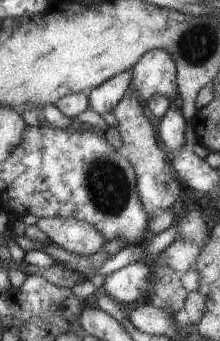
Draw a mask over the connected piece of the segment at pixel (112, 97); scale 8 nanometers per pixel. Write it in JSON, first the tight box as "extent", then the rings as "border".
{"extent":[88,69,132,115],"border":[[[131,69],[123,70],[115,77],[98,85],[96,89],[92,89],[88,94],[89,108],[100,115],[114,110],[125,94],[132,90],[132,76]]]}

